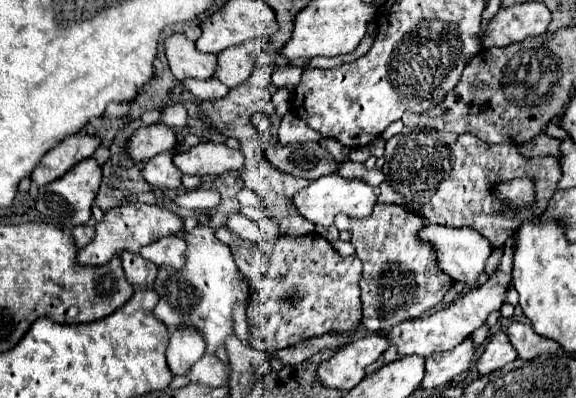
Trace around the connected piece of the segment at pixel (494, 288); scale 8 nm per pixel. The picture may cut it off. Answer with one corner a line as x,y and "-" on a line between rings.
511,236
505,246
503,246
503,258
497,266
497,270
487,278
487,282
479,288
473,288
469,292
465,292
461,298
457,298
455,302
451,302
447,308
433,312
429,316
421,316
417,320
407,320
401,322
389,330
385,330
383,334
389,338
389,348
381,354
381,358
371,364
367,368
367,374
377,372
381,366
391,364
399,358
417,354
417,356
431,356
433,352
445,352
445,350
453,350
457,344
461,344
465,338
471,336
471,332
479,326
483,326
483,322
487,320
487,316
495,310
501,308
501,304
505,302
505,292
511,286
511,270
513,270
513,252
515,252
515,236

